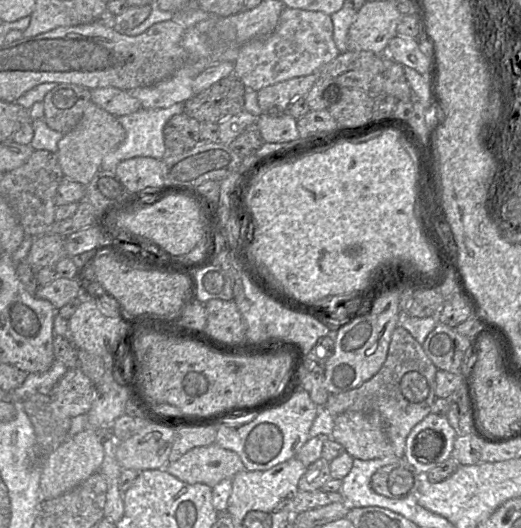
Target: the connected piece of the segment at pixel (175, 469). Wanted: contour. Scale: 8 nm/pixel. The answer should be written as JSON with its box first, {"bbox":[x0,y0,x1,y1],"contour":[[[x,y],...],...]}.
{"bbox":[165,443,243,487],"contour":[[[216,443],[195,447],[165,466],[166,472],[182,482],[209,487],[224,479],[232,479],[243,469],[243,463],[236,453]]]}

